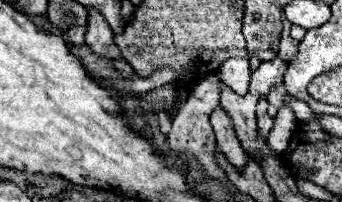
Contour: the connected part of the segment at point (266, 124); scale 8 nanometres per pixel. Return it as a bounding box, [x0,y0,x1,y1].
[256,97,274,139]

